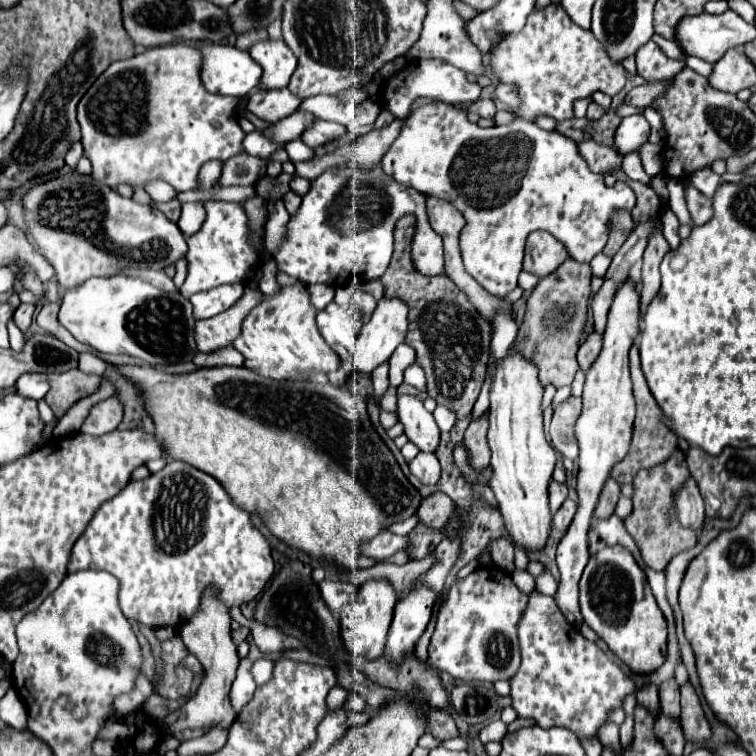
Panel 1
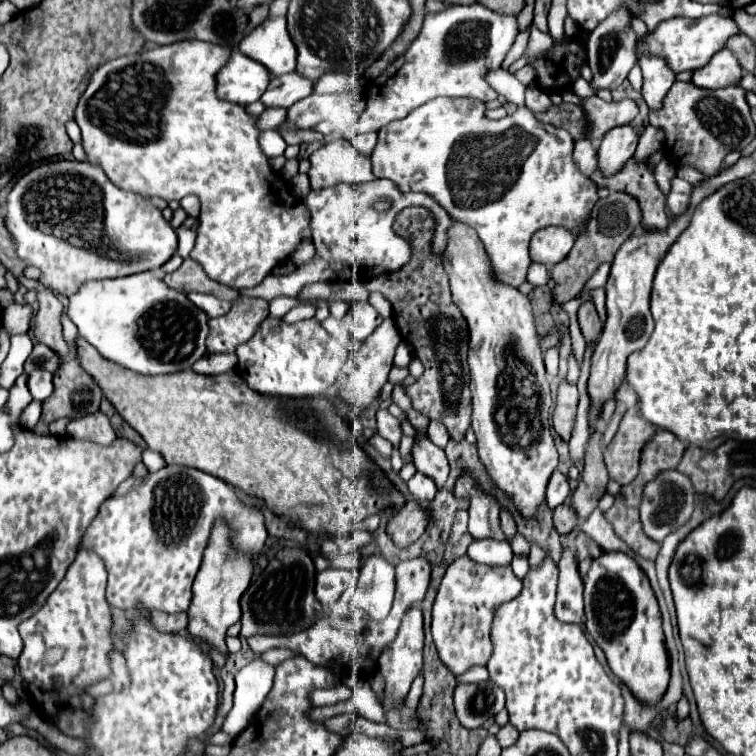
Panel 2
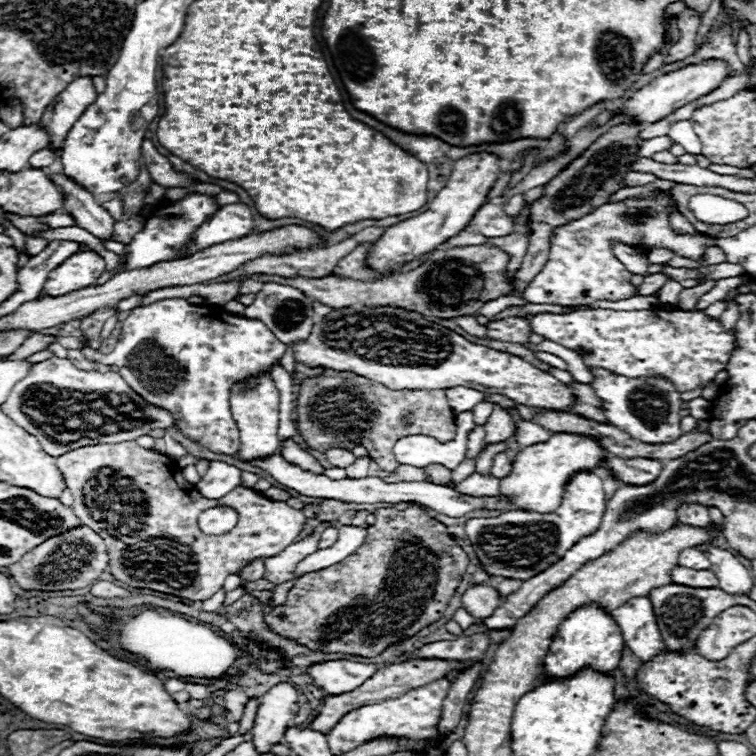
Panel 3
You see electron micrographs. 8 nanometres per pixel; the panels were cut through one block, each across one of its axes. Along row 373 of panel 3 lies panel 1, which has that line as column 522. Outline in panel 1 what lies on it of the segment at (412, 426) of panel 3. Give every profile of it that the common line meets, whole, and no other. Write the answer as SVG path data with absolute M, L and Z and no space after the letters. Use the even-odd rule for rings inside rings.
M572 258L564 260L556 272L544 276L528 298L528 310L524 322L518 330L516 348L524 352L530 360L536 360L540 368L542 384L554 384L556 388L572 382L578 362L576 350L580 338L584 336L584 326L588 322L588 300L590 300L590 270Z

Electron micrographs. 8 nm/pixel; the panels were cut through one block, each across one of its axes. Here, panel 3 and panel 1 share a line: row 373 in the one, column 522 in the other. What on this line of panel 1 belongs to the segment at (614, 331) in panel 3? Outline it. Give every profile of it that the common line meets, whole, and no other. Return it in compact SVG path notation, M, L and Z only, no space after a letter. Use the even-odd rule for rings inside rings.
M538 590L528 594L526 610L518 620L518 644L520 644L520 668L508 680L510 682L510 698L512 708L518 718L530 718L540 728L564 726L576 734L582 742L584 738L598 738L598 730L610 722L610 714L616 708L622 708L624 696L634 692L634 682L590 640L586 640L560 612L552 596L540 594Z

